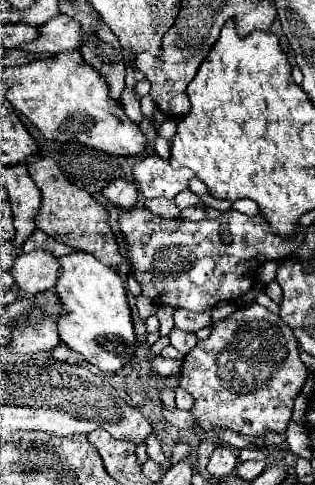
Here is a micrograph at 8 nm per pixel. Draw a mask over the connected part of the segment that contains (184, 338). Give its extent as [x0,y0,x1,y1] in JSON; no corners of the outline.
[169,328,197,354]

